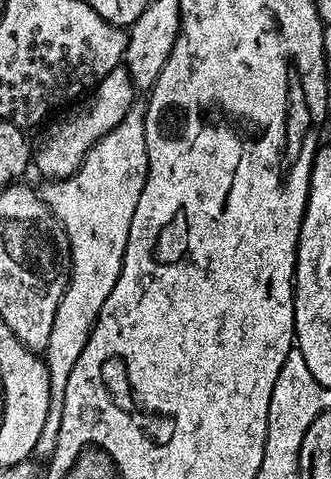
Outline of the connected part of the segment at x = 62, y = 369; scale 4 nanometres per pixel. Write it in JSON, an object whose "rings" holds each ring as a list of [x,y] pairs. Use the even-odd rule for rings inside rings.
{"rings":[[[133,107],[103,139],[86,155],[82,167],[73,177],[56,179],[42,189],[44,202],[52,208],[64,233],[68,236],[68,255],[70,272],[68,286],[56,308],[54,327],[50,327],[48,348],[43,350],[44,364],[48,366],[50,379],[50,405],[46,415],[46,423],[42,426],[42,435],[38,435],[35,460],[47,463],[52,460],[54,447],[58,447],[58,427],[62,427],[62,403],[66,391],[66,379],[70,379],[70,371],[74,371],[74,363],[78,363],[78,355],[82,355],[82,347],[92,334],[94,323],[102,311],[102,303],[106,303],[106,295],[114,291],[114,283],[118,283],[118,275],[124,266],[124,252],[130,235],[130,219],[134,219],[134,207],[138,207],[138,195],[142,195],[142,187],[148,178],[148,152],[146,151],[146,135],[144,134],[144,110]]]}

